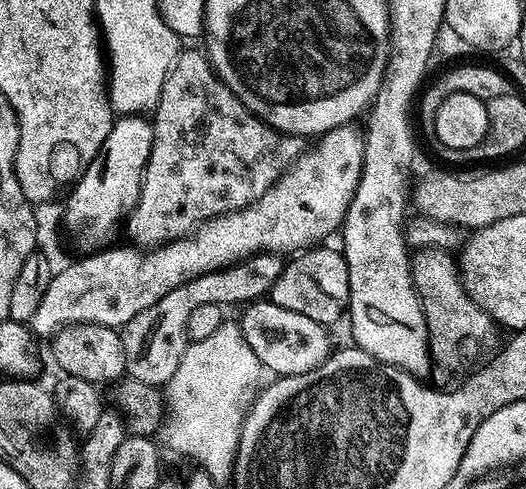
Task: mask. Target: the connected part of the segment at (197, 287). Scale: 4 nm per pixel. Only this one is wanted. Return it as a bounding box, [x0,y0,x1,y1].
[121,254,284,386]

